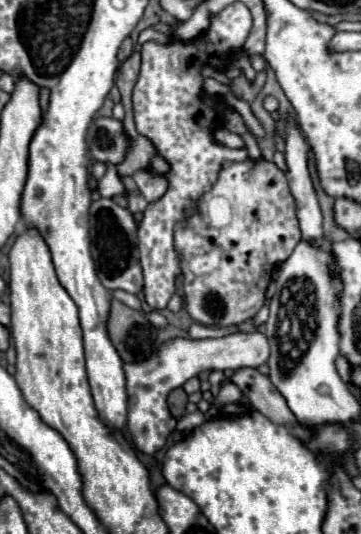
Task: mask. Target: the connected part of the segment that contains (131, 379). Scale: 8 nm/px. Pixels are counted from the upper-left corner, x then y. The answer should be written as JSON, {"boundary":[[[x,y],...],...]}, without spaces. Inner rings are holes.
{"boundary":[[[259,331],[253,333],[233,333],[221,339],[173,339],[167,341],[159,353],[141,363],[127,363],[125,377],[127,377],[127,395],[129,395],[129,417],[127,429],[135,447],[143,453],[153,455],[159,451],[169,433],[175,429],[177,421],[171,417],[167,409],[167,395],[181,387],[187,379],[195,377],[201,371],[209,369],[239,369],[239,367],[261,367],[269,359],[269,343],[267,337]]]}

